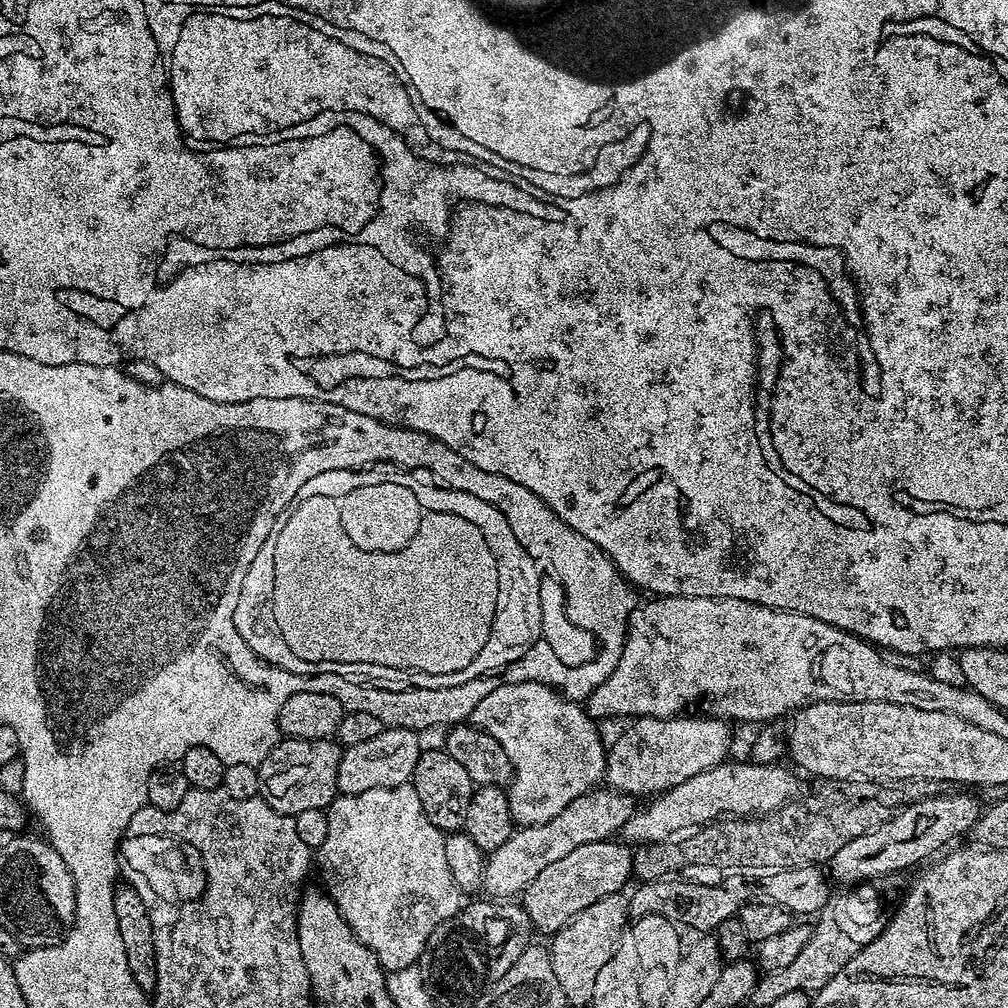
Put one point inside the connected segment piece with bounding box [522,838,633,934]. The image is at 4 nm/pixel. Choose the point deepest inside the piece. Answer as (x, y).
(599, 869)

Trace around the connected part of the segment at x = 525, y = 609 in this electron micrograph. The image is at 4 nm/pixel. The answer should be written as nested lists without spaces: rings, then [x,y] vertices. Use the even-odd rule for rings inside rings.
[[[490,502],[480,504],[460,504],[458,518],[466,518],[466,522],[478,526],[482,530],[482,538],[486,538],[486,546],[490,546],[490,554],[494,554],[494,562],[498,562],[498,604],[494,610],[492,628],[508,630],[508,640],[516,640],[514,650],[521,657],[531,645],[541,639],[542,632],[542,598],[539,597],[541,569],[537,561],[514,538],[514,530],[510,530],[510,522],[502,518],[502,510],[490,506]]]

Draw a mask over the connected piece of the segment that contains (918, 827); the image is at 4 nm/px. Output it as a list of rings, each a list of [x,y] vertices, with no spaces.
[[[948,790],[941,795],[906,804],[877,828],[871,828],[866,834],[858,834],[858,838],[850,838],[850,842],[846,842],[846,846],[832,856],[831,879],[844,884],[840,886],[859,886],[865,882],[879,881],[879,876],[912,868],[919,860],[931,861],[941,851],[939,848],[943,844],[958,839],[963,832],[971,833],[975,829],[976,821],[982,815],[982,804],[968,792],[971,791]]]

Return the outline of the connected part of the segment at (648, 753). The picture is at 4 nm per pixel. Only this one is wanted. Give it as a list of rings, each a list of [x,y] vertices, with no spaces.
[[[696,714],[668,716],[665,720],[654,716],[633,719],[629,723],[632,725],[607,749],[604,761],[604,780],[607,787],[615,788],[617,792],[626,792],[633,798],[652,798],[659,793],[670,791],[674,786],[682,786],[686,778],[694,778],[694,774],[702,774],[702,770],[710,770],[725,763],[729,759],[728,747],[732,744],[729,721],[711,714],[692,715]]]

